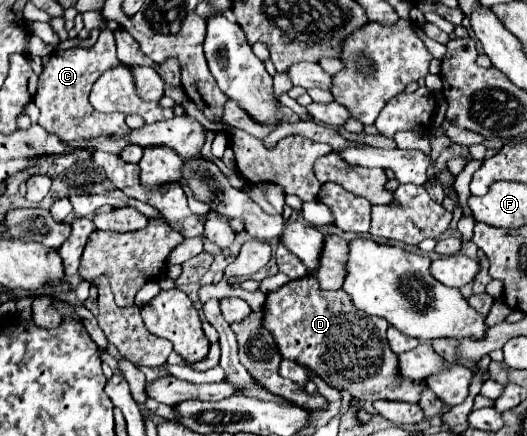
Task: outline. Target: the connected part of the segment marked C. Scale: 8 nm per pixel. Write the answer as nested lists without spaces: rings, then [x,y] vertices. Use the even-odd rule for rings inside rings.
[[[102,30],[92,48],[62,48],[54,52],[40,74],[38,90],[34,94],[34,104],[40,108],[38,124],[58,136],[64,144],[94,140],[94,138],[124,138],[132,130],[124,122],[124,114],[100,114],[88,102],[90,88],[98,76],[110,68],[118,66],[116,40],[110,30]]]

